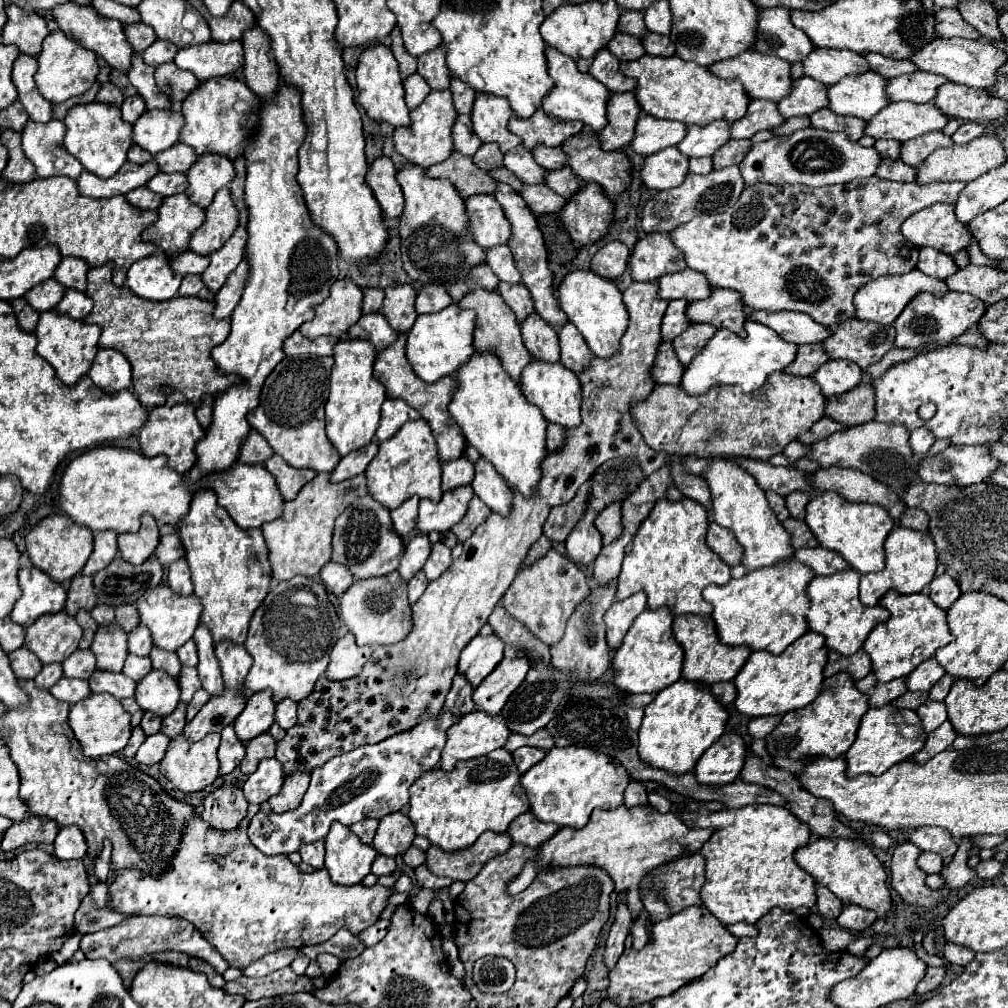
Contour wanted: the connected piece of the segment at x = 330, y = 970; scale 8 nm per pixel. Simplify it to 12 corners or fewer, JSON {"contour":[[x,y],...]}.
{"contour":[[329,953],[317,955],[323,977],[331,977],[341,963]]}

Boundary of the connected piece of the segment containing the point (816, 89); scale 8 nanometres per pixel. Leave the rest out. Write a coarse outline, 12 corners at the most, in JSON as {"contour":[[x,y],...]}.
{"contour":[[811,77],[795,79],[777,103],[785,119],[827,107],[827,87]]}

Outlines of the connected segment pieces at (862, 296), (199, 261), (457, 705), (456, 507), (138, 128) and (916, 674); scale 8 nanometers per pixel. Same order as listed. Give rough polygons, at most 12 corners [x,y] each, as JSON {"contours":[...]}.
{"contours":[[[917,269],[879,277],[855,297],[855,317],[891,325],[921,291],[945,281]],[[193,251],[169,257],[169,265],[181,275],[201,275],[209,257]],[[459,673],[447,695],[445,709],[467,715],[475,709],[473,687]],[[469,485],[445,491],[439,503],[421,499],[417,527],[447,531],[463,519]],[[145,111],[133,143],[157,155],[177,143],[183,115]],[[935,657],[907,677],[911,691],[929,691],[945,671]]]}

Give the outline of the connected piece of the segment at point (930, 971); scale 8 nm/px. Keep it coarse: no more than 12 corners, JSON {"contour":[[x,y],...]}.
{"contour":[[927,967],[915,995],[935,991],[945,979],[943,967]]}

